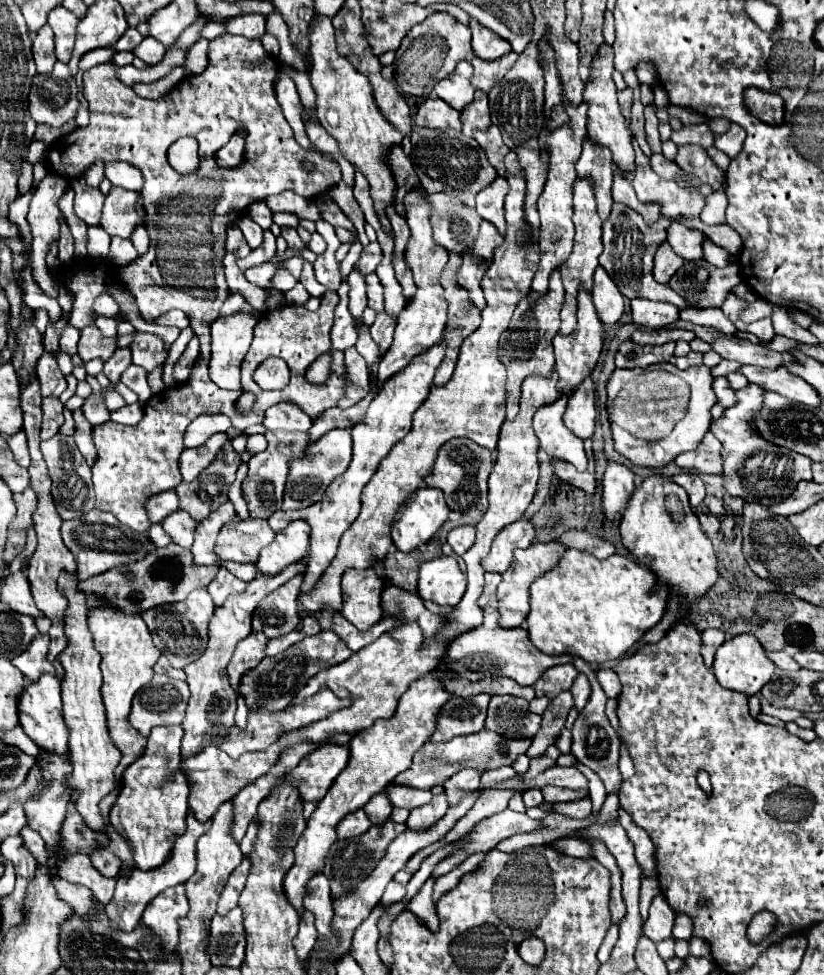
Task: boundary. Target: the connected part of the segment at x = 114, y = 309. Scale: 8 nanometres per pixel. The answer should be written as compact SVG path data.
M101 293L95 303L93 303L93 313L95 317L109 316L114 317L119 312L119 305L115 303L115 299L107 293Z

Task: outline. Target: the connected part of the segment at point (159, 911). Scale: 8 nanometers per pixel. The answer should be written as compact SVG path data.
M185 885L169 887L165 893L159 893L145 909L143 923L153 929L155 935L161 939L161 949L165 955L171 953L177 945L179 925L177 919L185 917L189 911L189 903L185 897Z

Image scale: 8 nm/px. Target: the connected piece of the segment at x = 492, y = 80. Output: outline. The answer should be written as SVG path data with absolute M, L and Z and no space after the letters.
M513 51L495 61L483 61L479 57L473 57L471 65L475 71L471 77L471 85L475 89L489 93L489 89L493 89L493 85L497 85L497 81L501 81L501 77L513 67L515 61L517 61L517 53L513 53Z

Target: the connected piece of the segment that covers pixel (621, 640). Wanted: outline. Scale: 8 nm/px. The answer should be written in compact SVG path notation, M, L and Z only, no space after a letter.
M567 549L565 557L547 573L543 573L531 585L531 611L527 615L527 631L531 643L545 655L569 653L589 663L615 661L633 647L645 631L653 629L667 613L667 589L655 589L657 577L651 569L637 565L629 557L613 555L609 561L601 561L587 551Z

